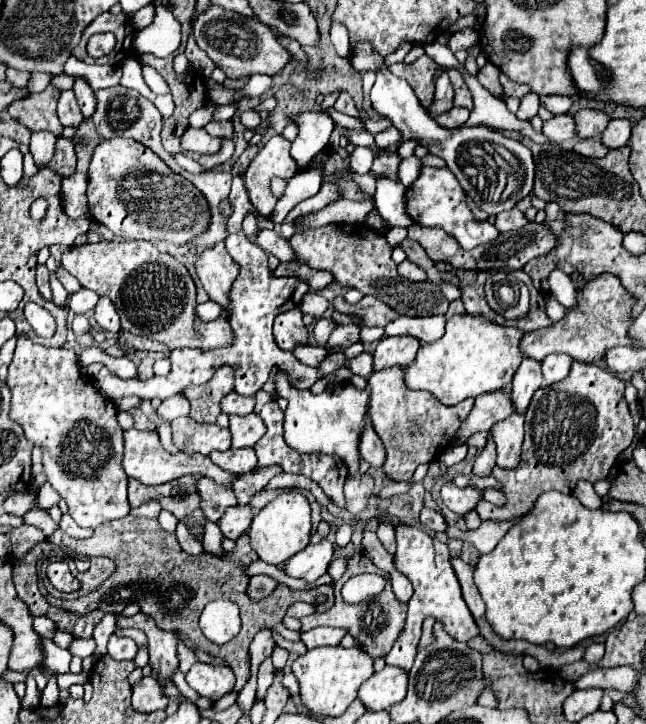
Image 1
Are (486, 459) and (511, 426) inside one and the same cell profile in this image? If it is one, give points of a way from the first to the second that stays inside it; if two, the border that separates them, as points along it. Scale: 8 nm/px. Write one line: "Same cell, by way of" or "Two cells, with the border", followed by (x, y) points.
Two cells, with the border (490, 437), (493, 439), (493, 442), (496, 446), (497, 464)

